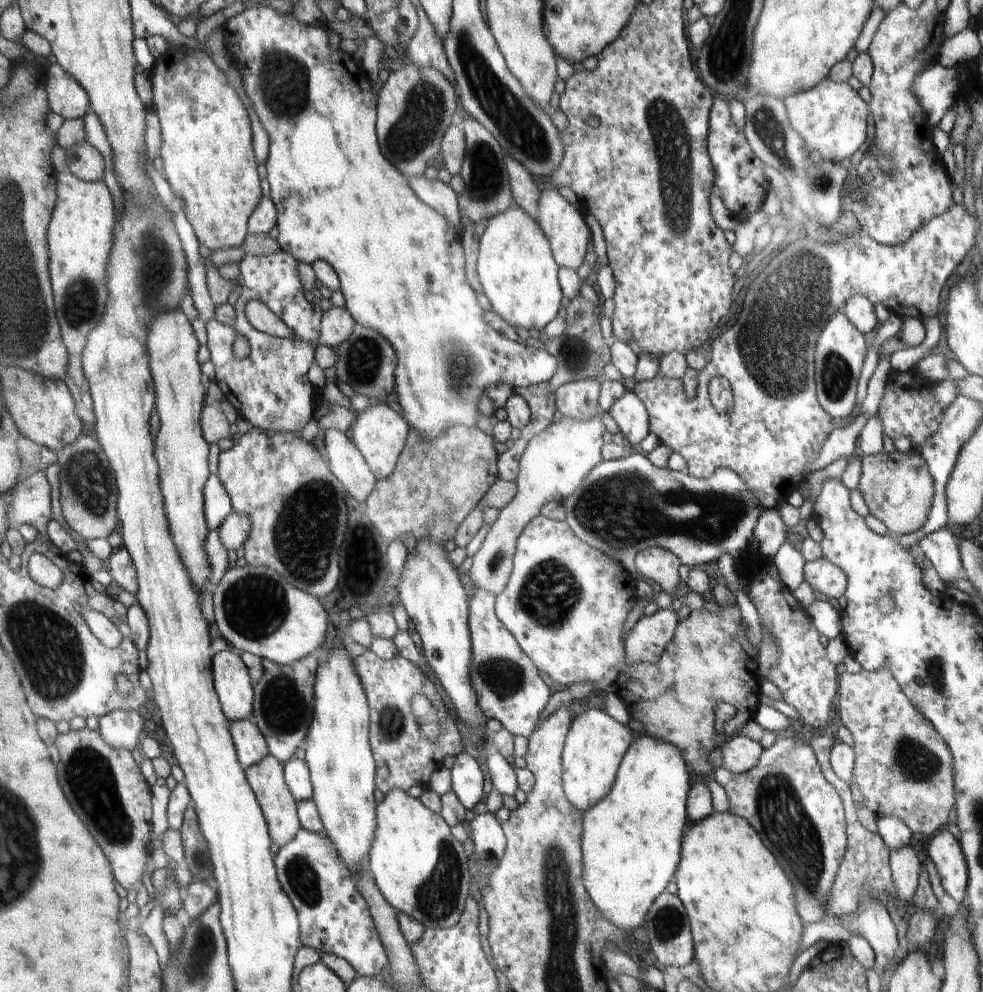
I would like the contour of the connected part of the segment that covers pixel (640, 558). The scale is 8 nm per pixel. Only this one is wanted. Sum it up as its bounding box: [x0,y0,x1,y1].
[635,547,681,598]

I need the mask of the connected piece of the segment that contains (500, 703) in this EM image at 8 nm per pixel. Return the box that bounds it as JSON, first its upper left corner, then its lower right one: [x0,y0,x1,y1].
[471,588,550,738]

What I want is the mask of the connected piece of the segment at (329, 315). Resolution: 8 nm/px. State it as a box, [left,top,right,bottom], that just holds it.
[320,307,355,350]

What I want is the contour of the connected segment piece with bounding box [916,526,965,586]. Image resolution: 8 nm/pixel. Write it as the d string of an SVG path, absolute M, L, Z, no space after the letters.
M944 526L934 533L924 535L916 546L916 550L924 552L924 556L932 562L945 586L965 577L957 540L957 536Z

